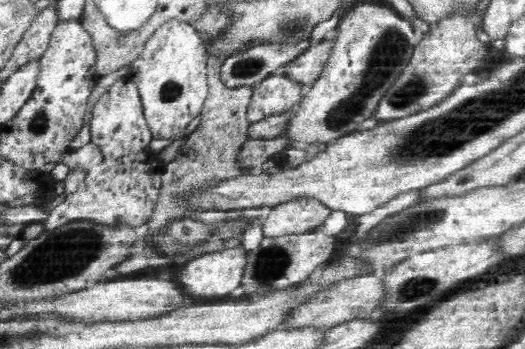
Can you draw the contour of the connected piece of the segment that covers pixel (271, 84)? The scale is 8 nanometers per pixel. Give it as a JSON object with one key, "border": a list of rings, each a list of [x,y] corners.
{"border":[[[272,75],[254,90],[254,99],[248,109],[250,122],[258,123],[285,111],[290,111],[301,102],[301,87],[285,77]]]}

